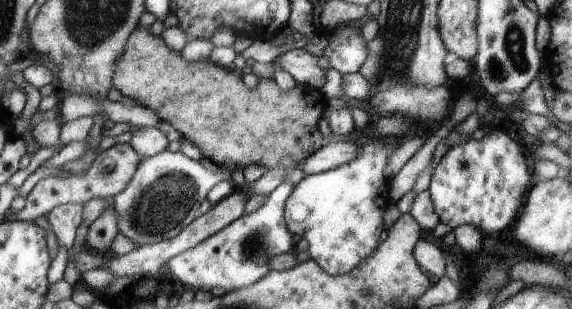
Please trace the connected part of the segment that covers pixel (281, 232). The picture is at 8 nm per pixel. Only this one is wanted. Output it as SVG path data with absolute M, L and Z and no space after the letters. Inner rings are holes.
M289 182L281 183L267 195L267 199L256 211L235 219L205 241L169 259L162 266L162 271L166 270L172 279L194 291L212 291L221 287L231 292L262 280L271 271L271 257L293 253L293 235L289 233L290 229L286 225L284 208L295 186Z

